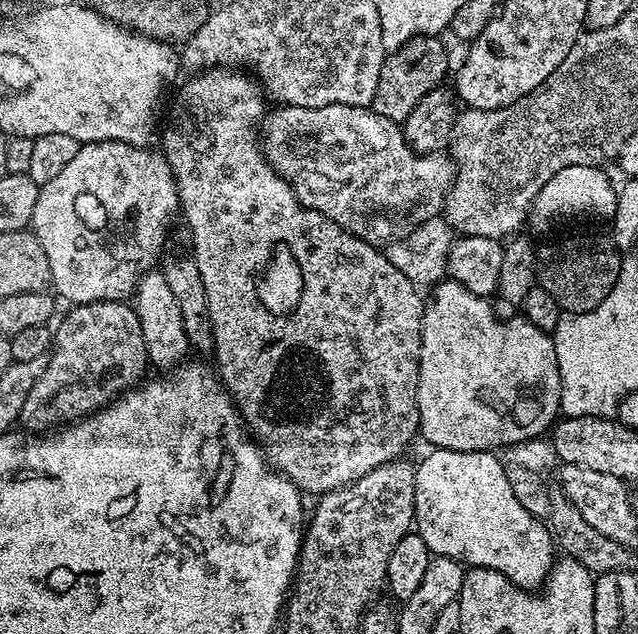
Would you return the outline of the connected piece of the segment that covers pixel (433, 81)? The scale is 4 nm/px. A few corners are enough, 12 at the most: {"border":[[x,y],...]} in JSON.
{"border":[[440,36],[413,37],[385,58],[371,106],[407,115],[449,69]]}

